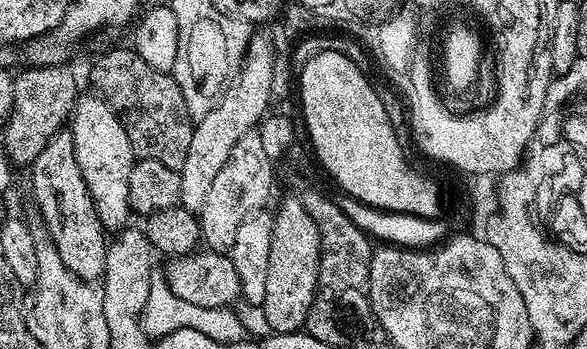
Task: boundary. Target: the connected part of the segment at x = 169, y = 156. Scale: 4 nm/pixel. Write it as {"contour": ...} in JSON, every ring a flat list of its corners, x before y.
{"contour":[[134,48,127,49,111,49,108,53,103,53,91,65,91,85,98,96,105,99,105,103,109,103,109,107,113,107,113,111,117,115,117,119,121,119,121,127,125,127,125,135,129,135,129,143,133,147,136,158,139,159,157,159,157,163,165,163,165,167,170,169,180,169,185,167,185,154,189,151,189,139,193,139,193,131,195,126,189,107,185,107,185,95,181,95,181,87,177,87,174,77,170,73,162,73,157,71,157,67,149,67,149,63,145,63,145,59,141,59,141,55,137,55]]}

